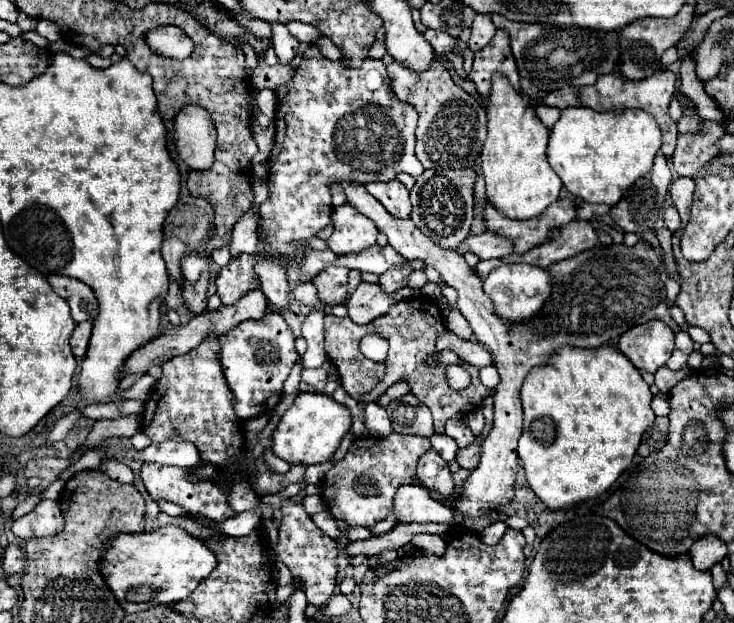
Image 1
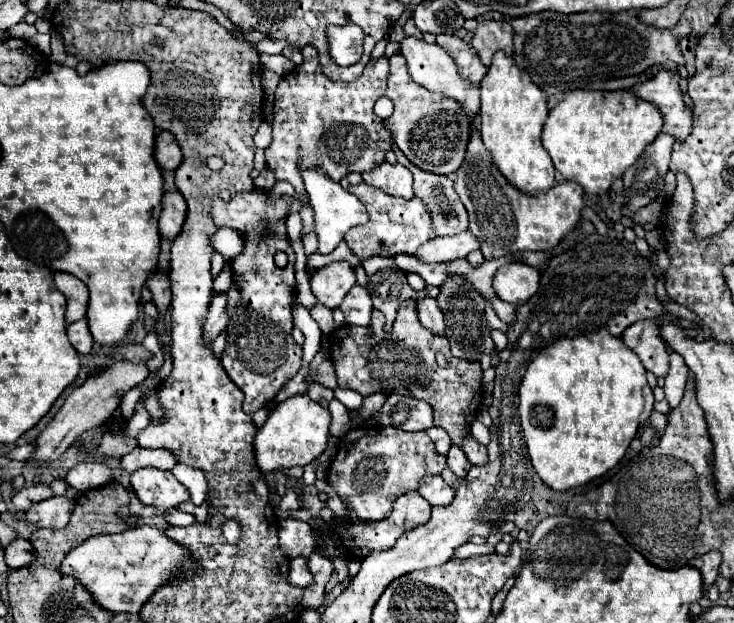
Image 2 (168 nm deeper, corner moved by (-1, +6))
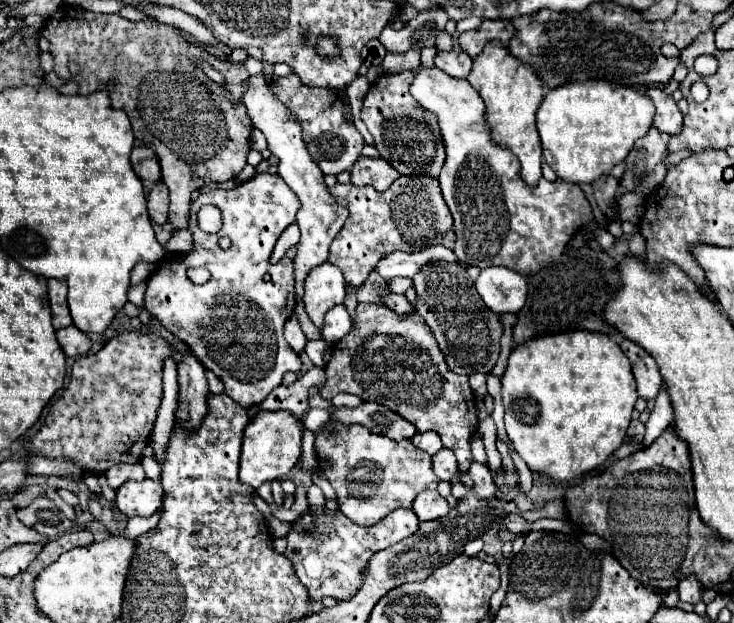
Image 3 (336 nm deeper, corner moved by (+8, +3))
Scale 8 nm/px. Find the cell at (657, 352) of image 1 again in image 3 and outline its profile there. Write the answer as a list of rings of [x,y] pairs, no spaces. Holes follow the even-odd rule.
[[[623,339],[619,345],[621,345],[623,353],[631,361],[633,375],[635,375],[635,381],[637,381],[639,397],[653,399],[659,393],[661,385],[663,385],[663,379],[661,379],[661,373],[657,369],[655,359],[643,347],[639,347],[637,343],[633,343],[629,339]]]

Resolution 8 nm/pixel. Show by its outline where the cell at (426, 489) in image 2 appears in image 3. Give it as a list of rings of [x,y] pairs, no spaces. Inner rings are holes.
[[[421,491],[413,503],[413,511],[419,521],[431,521],[449,513],[449,503],[437,491]]]

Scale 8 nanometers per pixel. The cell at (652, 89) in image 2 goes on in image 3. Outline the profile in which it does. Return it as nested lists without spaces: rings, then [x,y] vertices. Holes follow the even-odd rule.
[[[649,87],[647,89],[647,95],[651,97],[651,101],[655,103],[655,119],[653,119],[653,125],[661,131],[661,133],[667,133],[667,135],[679,135],[681,127],[683,127],[683,115],[681,111],[677,109],[677,103],[673,101],[673,97],[665,95],[661,89],[657,87]]]

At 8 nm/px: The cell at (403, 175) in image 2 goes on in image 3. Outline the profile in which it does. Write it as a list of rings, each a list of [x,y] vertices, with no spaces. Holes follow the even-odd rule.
[[[361,157],[353,171],[351,171],[351,183],[353,185],[371,185],[377,191],[385,191],[391,187],[391,183],[399,177],[399,173],[381,157],[371,159],[371,157]]]

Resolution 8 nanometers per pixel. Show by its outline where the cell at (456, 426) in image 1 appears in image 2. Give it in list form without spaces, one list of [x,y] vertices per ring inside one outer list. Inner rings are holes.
[[[470,434],[464,438],[462,450],[466,452],[466,458],[470,460],[472,466],[484,466],[488,462],[488,452],[482,444],[478,444]]]

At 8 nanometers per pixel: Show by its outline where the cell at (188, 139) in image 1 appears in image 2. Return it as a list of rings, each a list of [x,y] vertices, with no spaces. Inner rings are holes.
[[[160,132],[154,140],[154,158],[162,170],[176,170],[182,162],[180,146],[176,144],[176,138],[168,132]]]

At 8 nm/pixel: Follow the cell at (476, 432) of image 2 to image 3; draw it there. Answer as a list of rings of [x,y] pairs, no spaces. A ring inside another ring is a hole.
[[[475,435],[471,439],[471,451],[473,451],[473,459],[477,459],[479,463],[487,463],[487,455],[485,455],[485,445],[481,441],[479,435]]]

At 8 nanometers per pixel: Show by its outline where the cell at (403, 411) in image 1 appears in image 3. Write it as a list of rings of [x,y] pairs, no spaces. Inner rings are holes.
[[[361,403],[355,409],[349,407],[331,407],[329,409],[331,417],[339,423],[345,425],[363,425],[373,433],[387,435],[389,439],[401,441],[401,439],[411,439],[417,429],[415,425],[407,423],[399,413],[379,405],[379,403]]]

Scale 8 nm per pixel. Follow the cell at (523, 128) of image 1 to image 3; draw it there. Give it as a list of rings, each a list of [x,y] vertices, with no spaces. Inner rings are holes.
[[[499,41],[487,43],[487,47],[473,59],[473,69],[467,81],[479,91],[487,107],[487,123],[491,127],[491,141],[499,147],[513,151],[521,163],[521,179],[527,185],[537,185],[541,179],[541,141],[535,127],[535,113],[543,101],[543,83],[537,79],[529,65],[511,57],[507,47]]]

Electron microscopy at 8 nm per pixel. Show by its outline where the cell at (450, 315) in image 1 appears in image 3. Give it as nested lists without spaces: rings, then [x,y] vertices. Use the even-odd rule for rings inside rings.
[[[435,261],[417,273],[413,277],[413,283],[419,295],[415,303],[417,313],[431,327],[451,371],[459,375],[469,375],[475,371],[489,373],[499,357],[501,325],[497,315],[485,307],[483,299],[479,299],[479,293],[475,291],[475,285],[465,267],[457,261]]]

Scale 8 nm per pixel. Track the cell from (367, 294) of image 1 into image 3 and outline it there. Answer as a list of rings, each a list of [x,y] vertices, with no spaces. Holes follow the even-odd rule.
[[[335,305],[325,315],[325,327],[323,327],[323,339],[327,343],[337,343],[341,337],[345,337],[351,329],[351,315],[347,313],[345,305]]]

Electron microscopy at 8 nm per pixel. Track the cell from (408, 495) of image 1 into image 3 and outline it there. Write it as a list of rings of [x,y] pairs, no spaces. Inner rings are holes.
[[[325,507],[307,509],[293,523],[293,529],[287,535],[289,543],[285,557],[293,561],[297,577],[307,587],[311,599],[323,599],[327,595],[335,599],[349,599],[359,589],[361,573],[371,555],[377,549],[385,549],[397,541],[403,541],[405,537],[417,533],[417,529],[419,519],[415,511],[403,507],[391,511],[387,517],[383,517],[379,523],[371,527],[355,525],[339,509],[337,511],[329,511]]]

